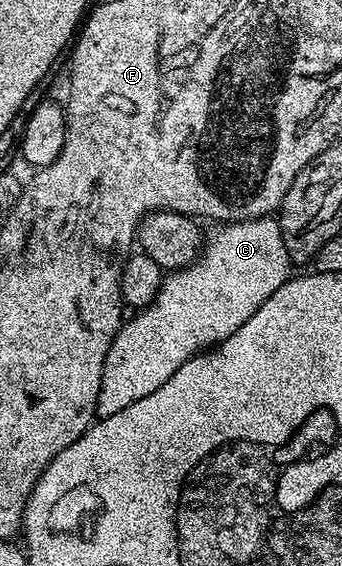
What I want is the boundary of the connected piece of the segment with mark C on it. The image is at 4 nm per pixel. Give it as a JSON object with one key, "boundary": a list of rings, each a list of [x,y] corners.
{"boundary":[[[277,217],[227,222],[215,230],[218,231],[211,238],[209,235],[205,239],[198,257],[188,266],[169,271],[163,277],[162,286],[155,298],[139,309],[134,314],[135,318],[127,317],[118,329],[118,334],[112,340],[112,348],[108,348],[108,356],[104,360],[96,411],[98,418],[124,412],[128,404],[136,404],[136,400],[144,400],[144,396],[156,392],[156,388],[165,384],[172,372],[180,368],[180,364],[228,340],[228,336],[232,336],[240,324],[248,324],[252,312],[256,312],[256,308],[260,308],[260,304],[264,304],[264,300],[268,300],[276,288],[280,288],[292,277],[292,263],[288,248],[284,248],[284,236],[280,232]]]}

